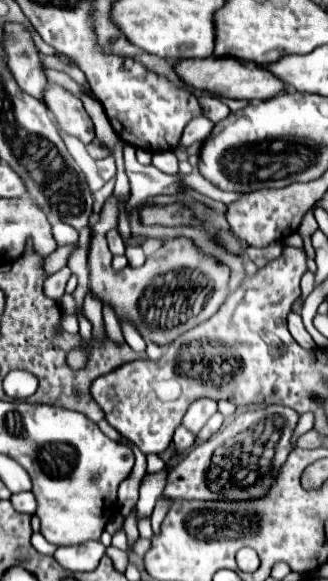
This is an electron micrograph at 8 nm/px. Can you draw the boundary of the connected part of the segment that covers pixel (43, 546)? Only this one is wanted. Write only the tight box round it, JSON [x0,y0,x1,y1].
[31,532,57,556]

